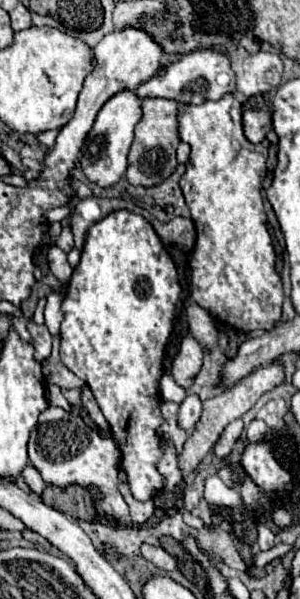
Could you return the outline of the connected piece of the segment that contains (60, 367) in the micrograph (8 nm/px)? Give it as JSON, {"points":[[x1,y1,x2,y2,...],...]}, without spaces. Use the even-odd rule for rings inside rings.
{"points":[[54,337,52,343,52,355,42,363,42,373,46,383,54,383,62,389,80,389,84,383,82,379,78,379,68,367,64,367,64,363,58,357,58,349,60,349,60,337]]}

